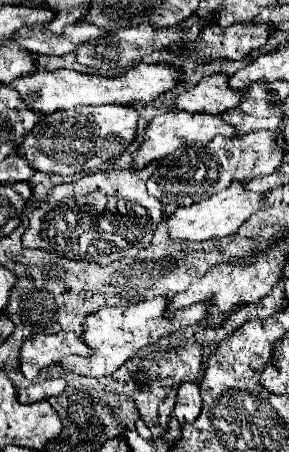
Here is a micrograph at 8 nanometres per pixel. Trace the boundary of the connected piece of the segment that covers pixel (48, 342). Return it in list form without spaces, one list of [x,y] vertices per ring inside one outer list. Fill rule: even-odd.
[[[73,333],[35,334],[21,346],[19,370],[27,380],[33,380],[43,368],[73,354],[89,357],[91,349]]]

